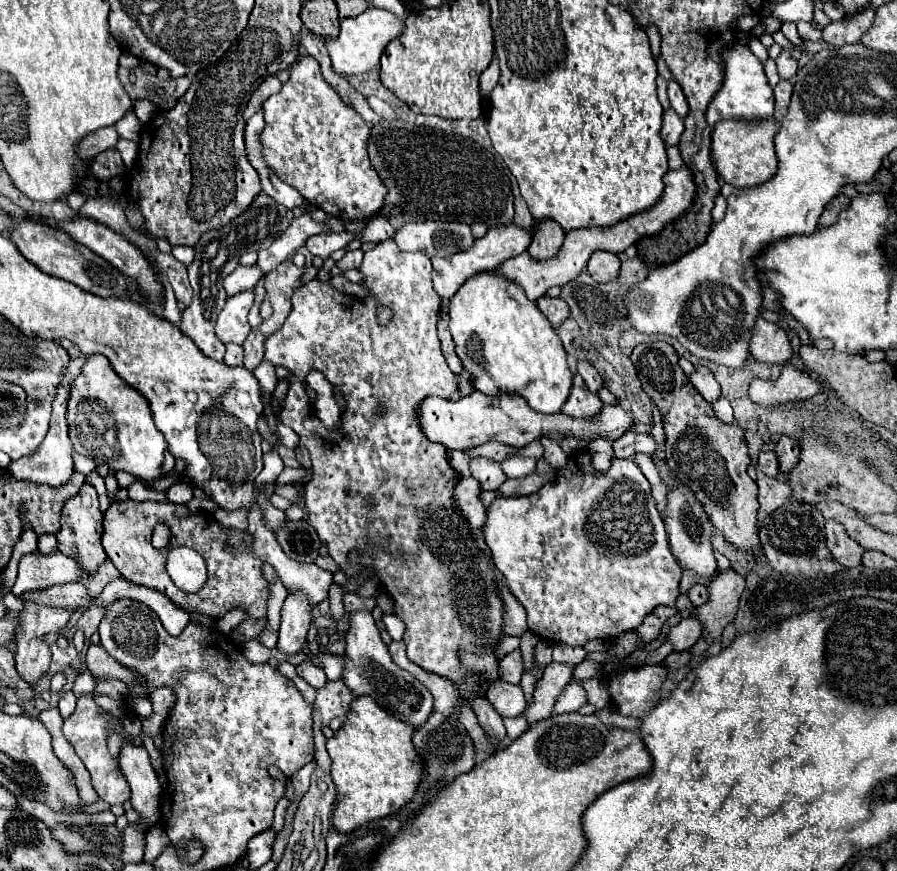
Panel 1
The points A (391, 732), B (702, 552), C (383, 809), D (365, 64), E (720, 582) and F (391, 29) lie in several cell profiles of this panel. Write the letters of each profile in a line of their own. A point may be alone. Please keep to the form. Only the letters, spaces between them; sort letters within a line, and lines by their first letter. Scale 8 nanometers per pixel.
A C
B
D F
E

